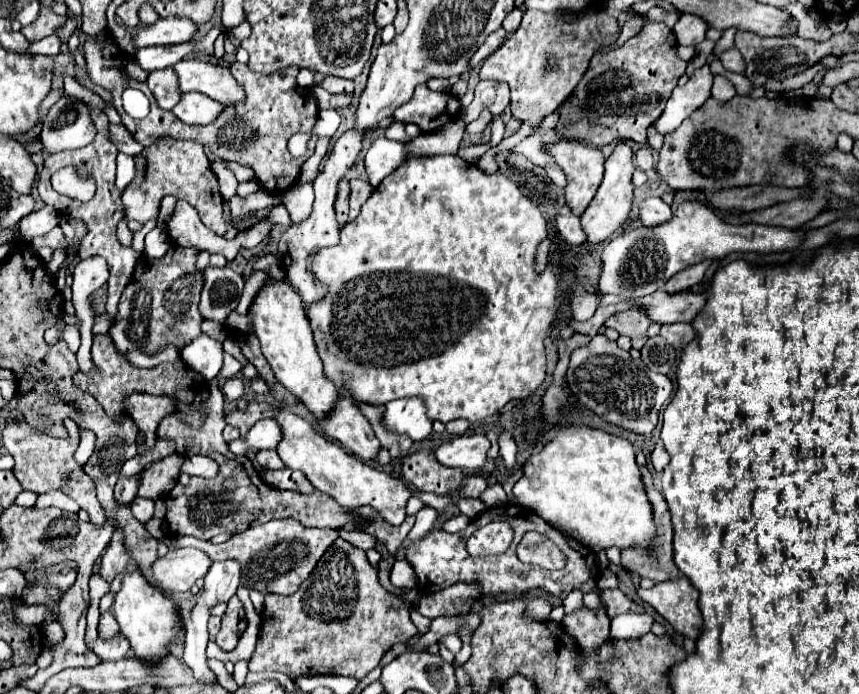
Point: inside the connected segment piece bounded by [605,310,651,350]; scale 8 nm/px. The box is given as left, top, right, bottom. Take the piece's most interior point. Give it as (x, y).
(634, 323)

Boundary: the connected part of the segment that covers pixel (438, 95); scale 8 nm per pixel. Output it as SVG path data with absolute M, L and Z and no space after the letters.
M421 84L415 88L413 98L399 106L393 116L401 122L417 124L421 132L433 132L459 116L459 100L449 92L433 92Z

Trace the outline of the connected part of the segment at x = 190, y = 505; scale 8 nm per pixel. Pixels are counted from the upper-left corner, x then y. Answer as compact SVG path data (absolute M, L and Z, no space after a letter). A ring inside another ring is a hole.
M211 442L209 450L213 448L211 458L219 464L219 474L215 478L199 478L199 476L187 476L181 474L179 482L175 488L167 494L165 504L167 504L167 524L169 532L175 536L191 534L199 540L211 540L217 534L223 532L243 532L249 526L255 524L265 524L273 518L295 518L305 526L315 526L315 528L345 528L345 530L361 530L367 534L373 534L379 538L391 554L399 550L399 546L405 542L407 534L411 532L415 524L415 516L407 516L401 526L389 526L377 510L371 506L361 506L357 510L347 510L339 506L331 496L315 490L313 494L299 494L293 490L277 490L271 488L263 482L263 478L253 470L251 462L245 456L235 458L235 454L229 452L227 444L221 442ZM225 478L235 478L239 488L233 492L223 492L223 480Z

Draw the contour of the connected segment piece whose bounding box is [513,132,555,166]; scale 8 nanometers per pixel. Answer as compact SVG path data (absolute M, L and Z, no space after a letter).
M533 134L533 136L529 136L529 138L525 138L521 144L517 144L515 148L513 148L513 152L517 152L517 154L523 154L525 158L529 158L533 164L537 164L537 166L545 166L545 164L555 164L555 162L551 162L551 158L547 158L545 154L541 154L541 144L543 144L543 134Z

